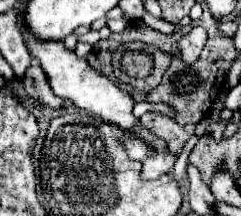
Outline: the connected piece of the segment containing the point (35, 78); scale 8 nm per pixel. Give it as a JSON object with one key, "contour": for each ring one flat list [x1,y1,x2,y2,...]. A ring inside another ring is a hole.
{"contour":[[32,64,32,66,26,70,26,74,24,74,24,78,22,78,22,84,24,84,26,94,28,94,30,98,34,98,36,102,40,102,42,106,50,106,50,108,54,108,54,110,58,110,58,108,64,106,64,98,60,98,60,96,56,96,56,94,52,92,50,82,48,82,46,72,42,70,42,66]]}

